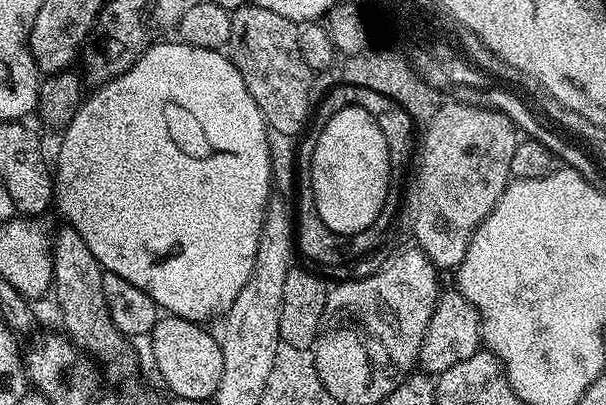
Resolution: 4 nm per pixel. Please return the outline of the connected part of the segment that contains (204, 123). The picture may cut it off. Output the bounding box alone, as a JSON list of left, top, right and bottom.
[53,42,272,322]

